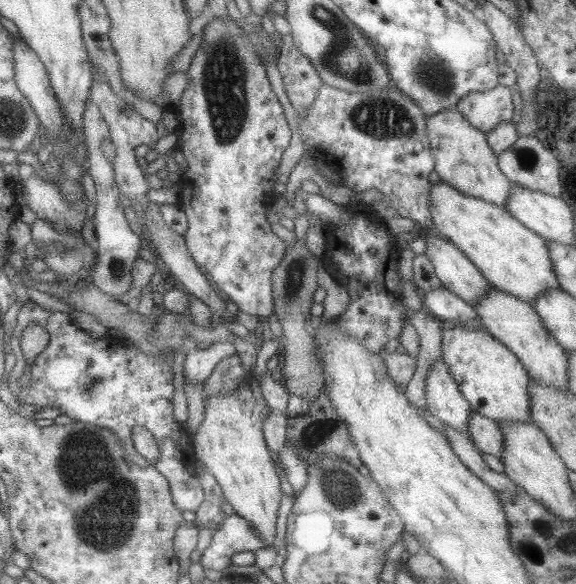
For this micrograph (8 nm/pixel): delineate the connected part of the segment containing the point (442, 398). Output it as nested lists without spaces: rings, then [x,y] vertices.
[[[442,358],[430,367],[425,391],[430,415],[439,419],[443,425],[460,431],[463,435],[470,436],[469,420],[473,409],[459,391],[459,386],[454,382],[448,365]]]

